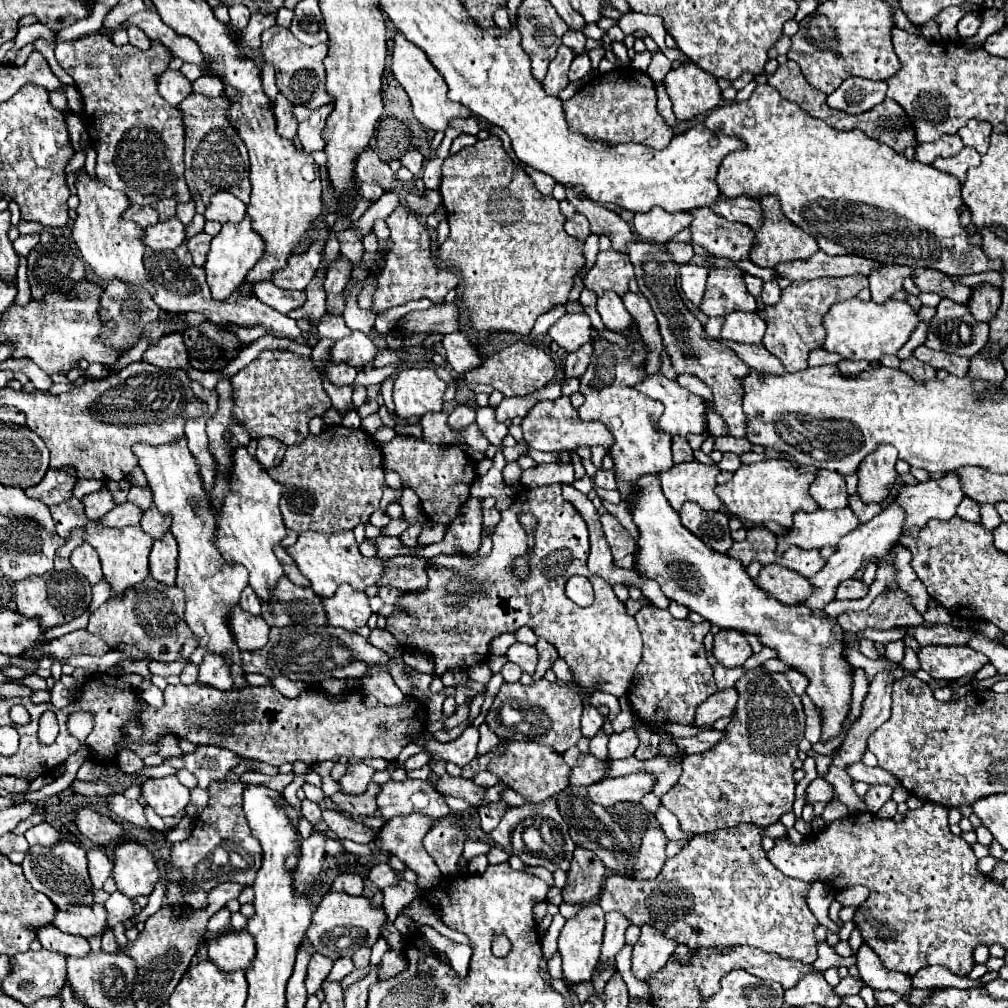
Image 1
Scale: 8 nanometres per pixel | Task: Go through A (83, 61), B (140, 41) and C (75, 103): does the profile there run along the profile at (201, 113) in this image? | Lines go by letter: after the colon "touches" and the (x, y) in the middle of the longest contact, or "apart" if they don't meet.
A: touches (183, 151)
B: apart
C: apart

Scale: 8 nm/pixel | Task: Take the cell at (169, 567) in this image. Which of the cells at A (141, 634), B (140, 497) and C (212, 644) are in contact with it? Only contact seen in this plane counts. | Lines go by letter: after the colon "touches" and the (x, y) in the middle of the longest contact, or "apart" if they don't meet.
A: touches (160, 581)
B: apart
C: touches (177, 554)

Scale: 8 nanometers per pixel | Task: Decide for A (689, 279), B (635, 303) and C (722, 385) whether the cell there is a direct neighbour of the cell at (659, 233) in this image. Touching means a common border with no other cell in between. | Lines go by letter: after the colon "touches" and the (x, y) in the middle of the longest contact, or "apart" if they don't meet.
A: apart
B: apart
C: touches (650, 241)

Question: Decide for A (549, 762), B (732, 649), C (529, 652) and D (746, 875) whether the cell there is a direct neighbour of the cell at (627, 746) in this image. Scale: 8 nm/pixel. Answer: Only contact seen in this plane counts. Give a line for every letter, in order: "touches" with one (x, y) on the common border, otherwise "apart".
A: apart
B: apart
C: apart
D: apart

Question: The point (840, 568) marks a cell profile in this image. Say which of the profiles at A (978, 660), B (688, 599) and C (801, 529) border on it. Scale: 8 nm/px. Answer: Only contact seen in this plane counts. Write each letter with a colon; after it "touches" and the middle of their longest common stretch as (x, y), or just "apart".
A: apart
B: touches (812, 610)
C: touches (846, 535)

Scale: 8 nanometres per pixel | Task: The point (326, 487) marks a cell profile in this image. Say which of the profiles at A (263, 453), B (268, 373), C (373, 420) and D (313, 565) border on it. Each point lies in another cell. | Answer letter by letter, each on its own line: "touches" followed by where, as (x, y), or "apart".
A: touches (281, 460)
B: touches (299, 442)
C: touches (365, 432)
D: touches (324, 532)

